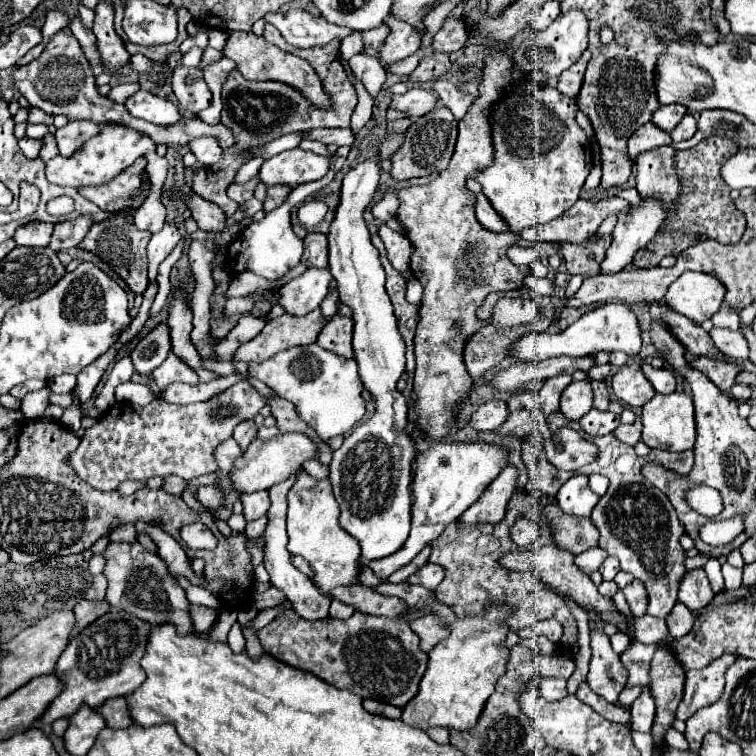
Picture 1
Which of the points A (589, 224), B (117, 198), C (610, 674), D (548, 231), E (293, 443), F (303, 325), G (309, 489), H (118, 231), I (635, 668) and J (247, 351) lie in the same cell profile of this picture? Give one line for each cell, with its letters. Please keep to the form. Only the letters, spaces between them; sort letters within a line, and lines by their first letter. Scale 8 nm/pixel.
A D
B
C
E
F J
G
H
I

